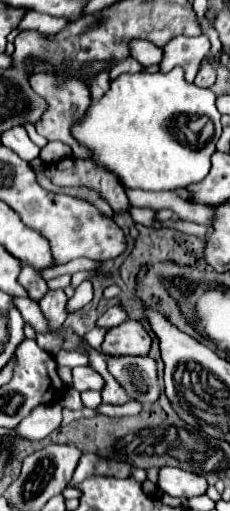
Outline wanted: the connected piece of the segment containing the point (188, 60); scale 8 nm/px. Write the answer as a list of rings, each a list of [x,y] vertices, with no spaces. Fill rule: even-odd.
[[[201,34],[199,38],[175,36],[163,46],[163,60],[159,62],[159,72],[169,72],[175,66],[185,70],[185,80],[193,82],[199,62],[209,54],[209,38]]]

